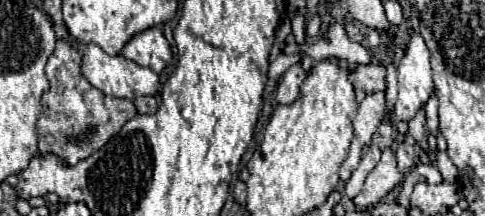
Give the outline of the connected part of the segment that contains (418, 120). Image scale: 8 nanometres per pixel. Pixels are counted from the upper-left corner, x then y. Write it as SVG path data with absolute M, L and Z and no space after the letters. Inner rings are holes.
M420 110L412 120L410 120L410 130L408 130L412 136L414 136L414 140L420 144L420 148L424 150L424 152L430 152L430 148L428 148L428 128L426 128L426 118L424 118L424 110Z

